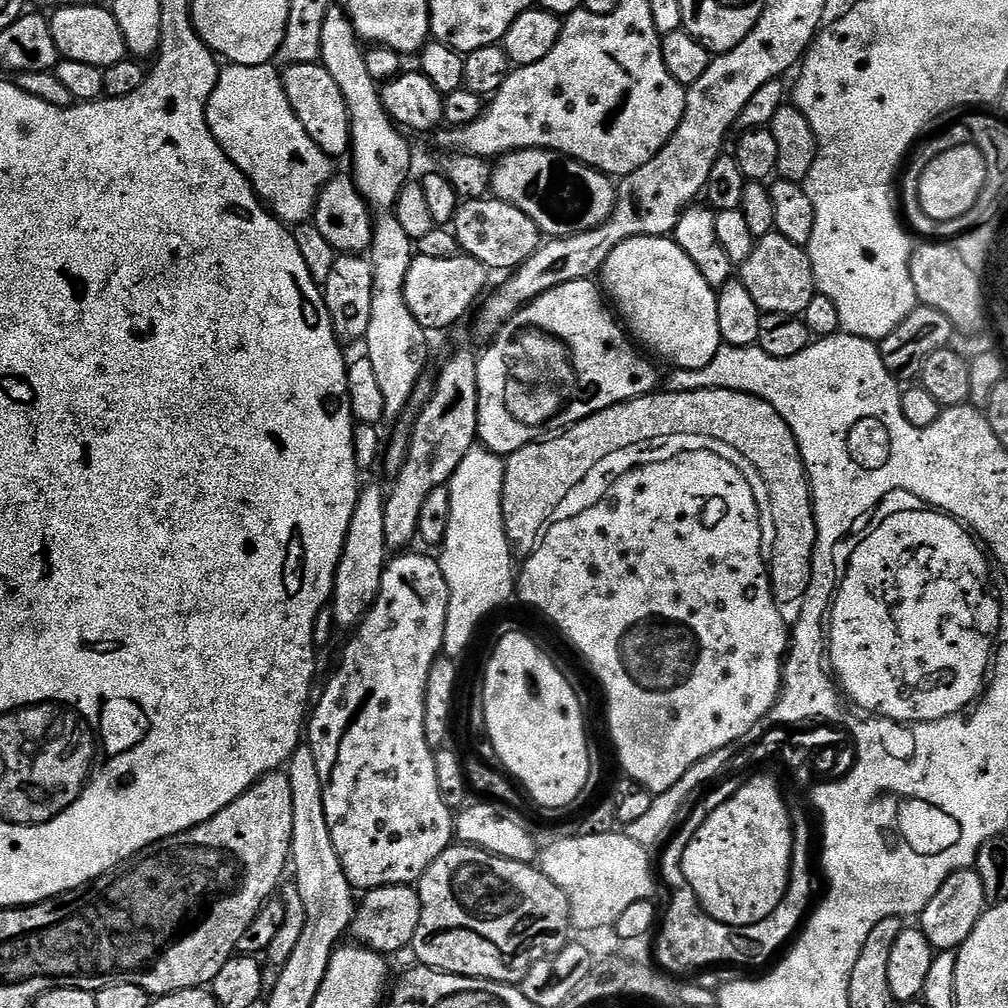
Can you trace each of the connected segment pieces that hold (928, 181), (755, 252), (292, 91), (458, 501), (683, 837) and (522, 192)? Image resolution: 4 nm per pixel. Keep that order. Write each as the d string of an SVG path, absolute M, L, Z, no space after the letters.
M963 144L946 154L938 154L927 166L919 169L920 185L916 192L920 195L920 208L929 216L929 221L953 220L969 215L972 208L984 196L984 185L988 183L986 158L976 149L976 145Z
M775 230L757 239L746 262L739 265L738 279L753 296L754 302L758 302L761 313L803 317L810 300L817 294L814 270L807 251L790 242L790 238L782 238L782 234Z
M320 62L298 63L285 67L281 80L306 134L333 160L339 160L343 155L345 157L351 149L350 116L340 86L333 80L330 72Z
M481 446L472 447L454 470L446 487L450 494L450 520L446 526L444 543L439 549L440 569L450 590L450 602L446 610L446 630L444 631L443 655L460 658L460 655L473 644L478 629L485 617L491 617L495 608L503 609L513 599L514 559L507 542L503 524L502 490L505 461L490 450Z
M686 816L683 817L684 825L682 820L679 827L671 833L672 841L664 852L664 872L668 875L669 882L680 889L677 890L668 913L665 916L663 913L662 923L655 933L655 936L657 935L655 963L665 973L673 974L672 972L692 972L695 968L708 968L711 964L760 964L763 960L770 959L780 947L783 949L797 935L813 903L811 838L804 832L795 833L792 846L792 878L788 882L788 893L782 898L782 902L778 902L774 914L745 928L731 928L728 924L718 922L701 908L696 901L693 888L688 887L686 878L680 871L680 860L684 857L686 846L694 838L698 827L697 817Z
M546 148L508 152L491 165L491 172L491 195L497 200L518 206L518 210L529 216L540 227L541 233L548 238L568 238L582 231L594 229L607 221L616 205L617 189L611 177L597 171L596 168L578 163L577 160L561 158L556 152L549 152Z

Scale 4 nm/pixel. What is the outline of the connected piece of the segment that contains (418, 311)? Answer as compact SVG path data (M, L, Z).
M419 254L413 255L405 278L406 306L415 321L423 328L427 330L448 328L466 315L468 310L470 312L473 305L485 293L489 287L488 275L490 269L481 257L479 260L478 257L467 254L454 258L426 258Z

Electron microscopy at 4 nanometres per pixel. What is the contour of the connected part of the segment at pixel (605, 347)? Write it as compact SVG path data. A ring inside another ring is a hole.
M595 279L563 282L562 285L554 286L534 297L529 304L522 305L512 317L514 322L510 322L510 328L506 325L500 327L498 334L487 341L485 348L488 349L477 359L476 381L478 396L482 396L482 422L490 422L492 426L496 426L496 434L502 434L502 416L506 416L502 401L504 368L500 368L500 358L504 360L508 352L508 342L514 328L520 328L526 322L536 322L548 332L562 336L570 344L566 344L566 348L570 348L570 364L574 358L572 396L578 396L578 400L572 404L570 412L562 420L572 425L592 413L625 401L624 397L620 396L620 334L626 329Z

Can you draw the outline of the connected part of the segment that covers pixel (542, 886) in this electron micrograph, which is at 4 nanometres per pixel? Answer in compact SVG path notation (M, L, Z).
M475 846L447 848L418 881L422 918L410 952L425 968L519 985L535 960L564 947L570 932L566 894L535 863L523 864Z

